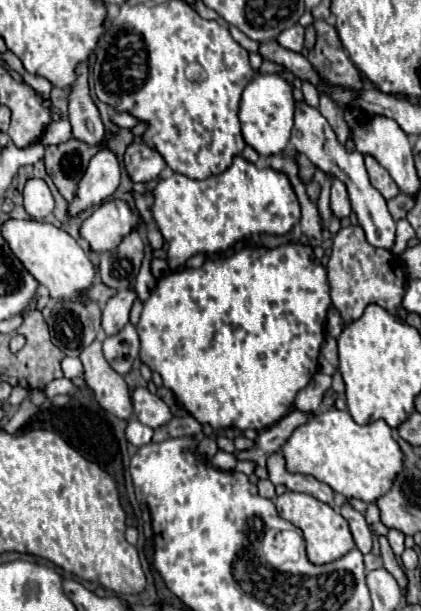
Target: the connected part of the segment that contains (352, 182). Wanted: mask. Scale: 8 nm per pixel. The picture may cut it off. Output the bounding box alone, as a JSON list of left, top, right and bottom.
[290,101,396,249]

